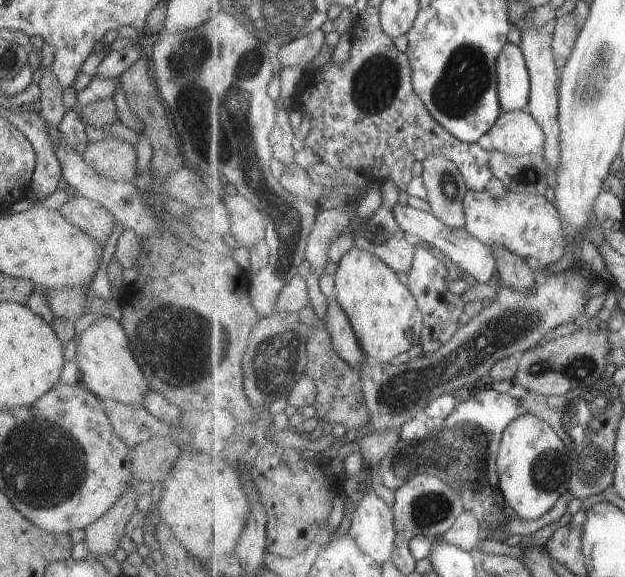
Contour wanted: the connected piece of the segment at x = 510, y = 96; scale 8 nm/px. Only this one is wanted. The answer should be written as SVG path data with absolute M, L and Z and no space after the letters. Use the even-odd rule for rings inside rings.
M507 43L497 59L499 100L503 113L529 105L531 77L525 54L519 45Z

